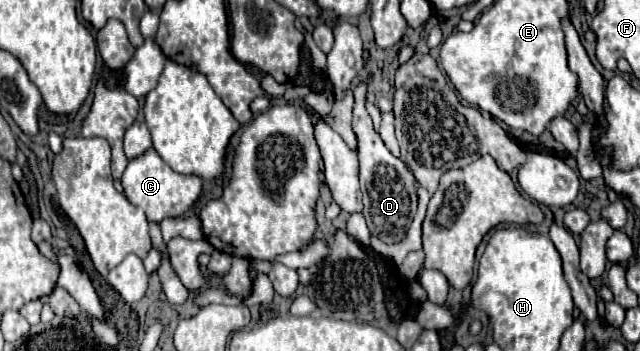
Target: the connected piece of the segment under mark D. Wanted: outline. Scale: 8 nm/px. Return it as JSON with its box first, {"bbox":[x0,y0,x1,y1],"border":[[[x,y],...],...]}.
{"bbox":[353,80,417,244],"border":[[[361,80],[355,88],[355,108],[353,108],[353,132],[357,136],[357,154],[359,154],[359,180],[363,192],[363,216],[373,236],[387,244],[403,240],[415,212],[417,212],[417,182],[409,164],[393,156],[383,144],[379,132],[373,128],[373,120],[365,108],[369,80]]]}

